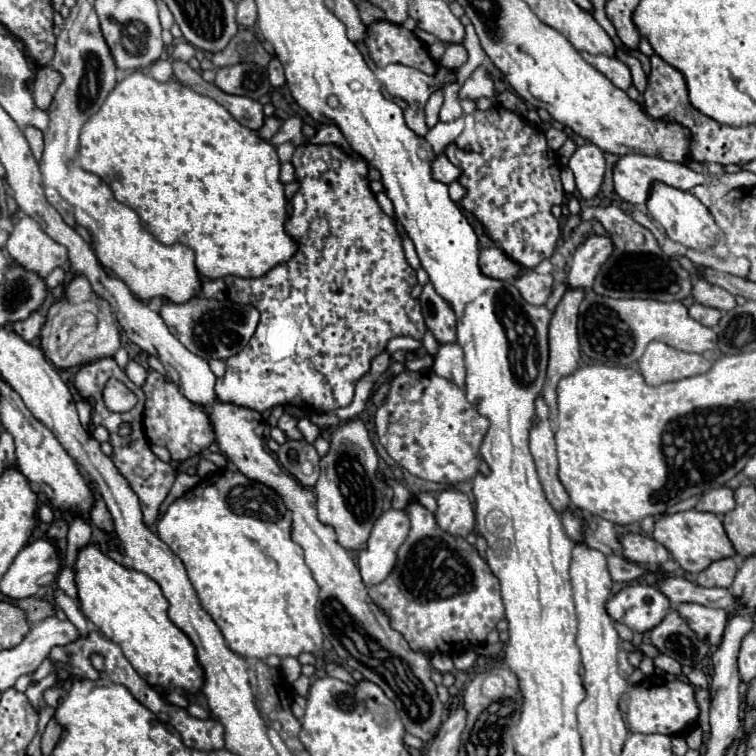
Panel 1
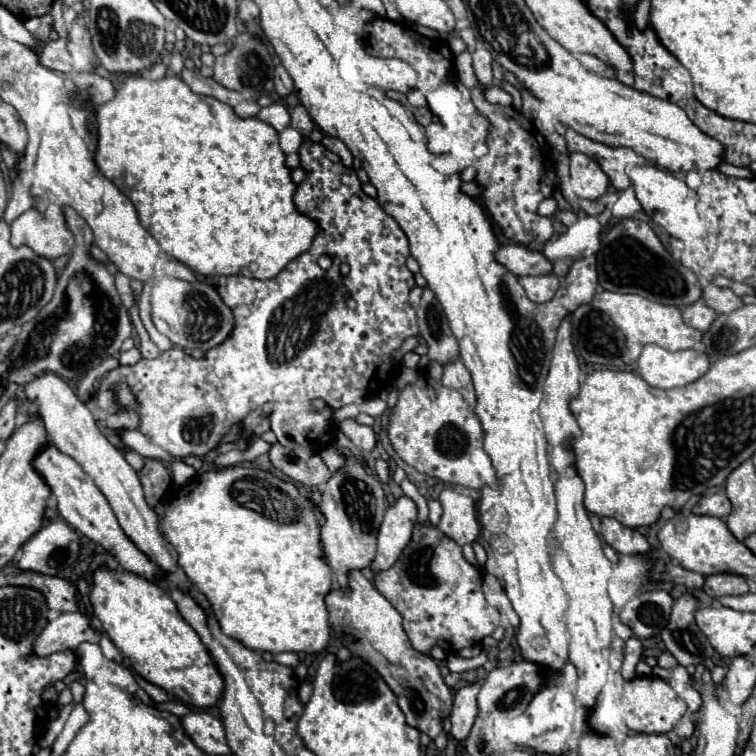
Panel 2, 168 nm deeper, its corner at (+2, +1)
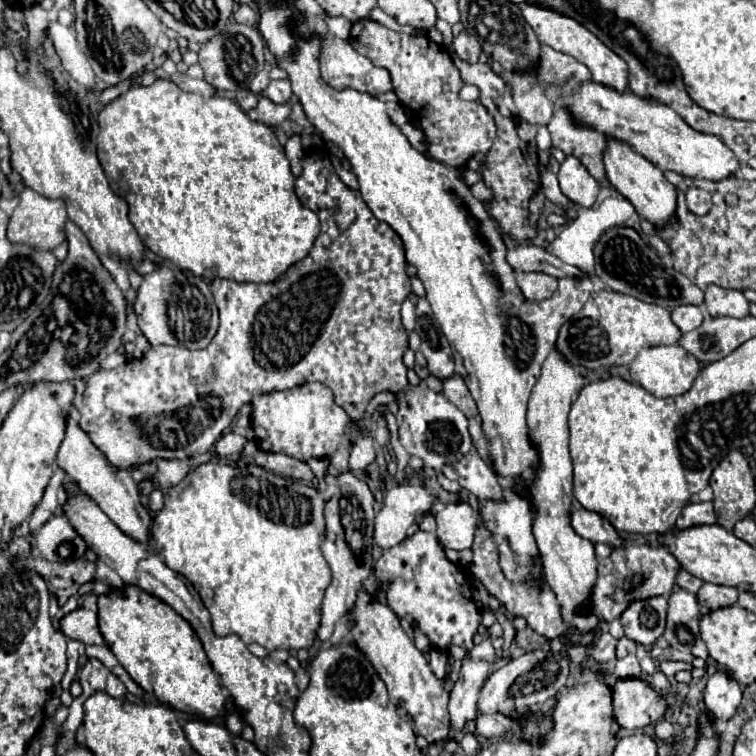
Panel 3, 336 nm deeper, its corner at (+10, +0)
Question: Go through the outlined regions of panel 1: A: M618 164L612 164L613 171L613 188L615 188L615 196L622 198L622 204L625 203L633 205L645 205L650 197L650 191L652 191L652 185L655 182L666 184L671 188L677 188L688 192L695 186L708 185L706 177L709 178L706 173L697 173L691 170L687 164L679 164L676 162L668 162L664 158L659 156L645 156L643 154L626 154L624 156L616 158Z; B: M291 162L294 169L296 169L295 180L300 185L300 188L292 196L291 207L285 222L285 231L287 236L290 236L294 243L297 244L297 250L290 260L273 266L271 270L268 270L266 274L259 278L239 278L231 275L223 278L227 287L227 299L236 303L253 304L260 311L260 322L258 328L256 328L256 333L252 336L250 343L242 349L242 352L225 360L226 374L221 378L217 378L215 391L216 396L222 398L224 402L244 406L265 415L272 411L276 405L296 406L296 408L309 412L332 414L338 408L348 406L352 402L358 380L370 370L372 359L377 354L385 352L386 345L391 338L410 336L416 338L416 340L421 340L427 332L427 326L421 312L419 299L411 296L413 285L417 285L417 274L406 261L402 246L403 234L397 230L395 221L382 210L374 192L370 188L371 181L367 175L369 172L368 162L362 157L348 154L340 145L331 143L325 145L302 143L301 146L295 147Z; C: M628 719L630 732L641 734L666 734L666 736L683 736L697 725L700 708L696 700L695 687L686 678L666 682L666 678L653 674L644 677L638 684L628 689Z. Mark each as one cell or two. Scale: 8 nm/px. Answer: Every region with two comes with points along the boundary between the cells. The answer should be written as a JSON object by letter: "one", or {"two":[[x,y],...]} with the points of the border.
{"A":"one","B":"one","C":"one"}

